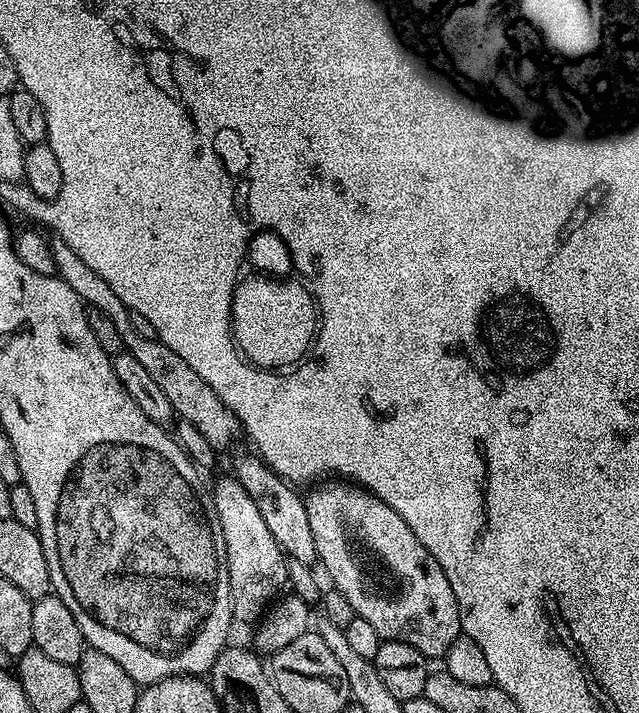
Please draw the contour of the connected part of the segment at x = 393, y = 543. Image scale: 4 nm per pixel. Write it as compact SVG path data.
M328 478L309 487L307 492L303 499L314 534L314 546L317 547L319 563L324 563L332 579L331 587L346 594L346 602L354 606L356 615L366 618L366 622L378 630L381 641L406 642L406 646L414 646L414 650L426 658L444 657L452 643L462 635L458 602L454 590L450 590L450 582L446 582L446 574L442 574L442 566L438 566L430 550L414 538L414 530L410 530L410 526L406 526L402 517L386 506L386 502L359 484Z

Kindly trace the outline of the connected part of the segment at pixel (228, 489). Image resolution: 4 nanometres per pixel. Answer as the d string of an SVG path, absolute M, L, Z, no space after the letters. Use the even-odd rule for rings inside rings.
M234 475L222 477L216 485L211 485L210 491L222 534L226 538L233 617L237 621L259 621L288 584L288 560L283 549L274 540L274 535L270 534L265 519L259 513L256 500L243 489Z

